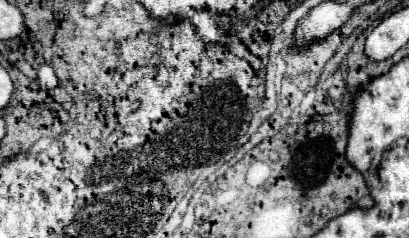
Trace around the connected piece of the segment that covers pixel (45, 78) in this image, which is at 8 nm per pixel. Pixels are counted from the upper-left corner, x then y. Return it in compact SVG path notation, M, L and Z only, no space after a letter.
M46 63L40 65L40 69L38 69L38 83L40 83L42 89L54 89L58 85L58 79L56 79L56 75L54 75L50 65L46 65Z

